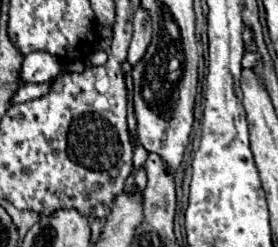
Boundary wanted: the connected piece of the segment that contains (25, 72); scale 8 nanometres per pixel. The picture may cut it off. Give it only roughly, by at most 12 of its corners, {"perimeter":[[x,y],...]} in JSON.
{"perimeter":[[31,52],[21,66],[23,84],[57,78],[61,62],[45,52]]}

